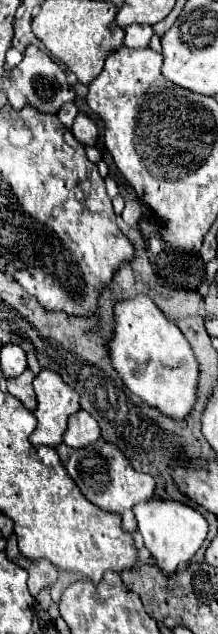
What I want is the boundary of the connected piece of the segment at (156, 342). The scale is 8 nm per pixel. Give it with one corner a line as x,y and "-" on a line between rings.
146,294
114,304
114,328
116,330
106,342
108,356
126,388
148,406
158,408
170,418
182,420
196,400
198,362
180,328
168,320

